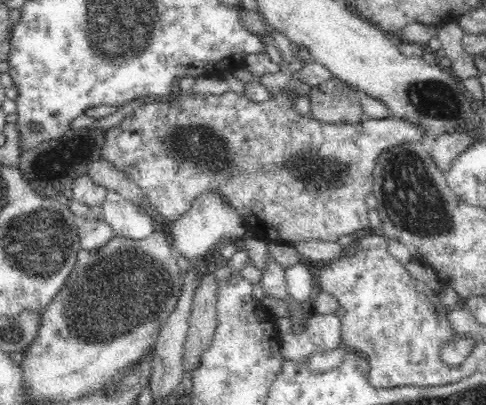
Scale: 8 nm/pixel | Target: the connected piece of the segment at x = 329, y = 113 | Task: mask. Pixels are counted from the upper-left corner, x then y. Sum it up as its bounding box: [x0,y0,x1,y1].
[312,77,363,124]

